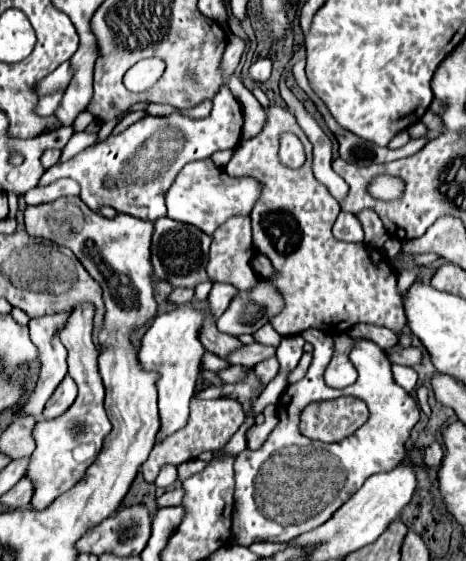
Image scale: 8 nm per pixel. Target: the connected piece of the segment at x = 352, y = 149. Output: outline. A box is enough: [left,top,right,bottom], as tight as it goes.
[292,62,430,166]

